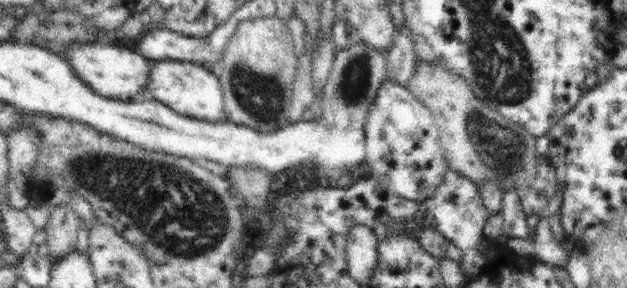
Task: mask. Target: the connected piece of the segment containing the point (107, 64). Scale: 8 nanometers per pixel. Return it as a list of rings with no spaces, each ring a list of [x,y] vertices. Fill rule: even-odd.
[[[124,40],[103,45],[74,43],[68,47],[64,57],[70,63],[76,76],[95,90],[95,93],[103,97],[127,99],[127,97],[147,97],[148,94],[147,87],[152,64],[148,58],[139,53],[128,40]],[[123,43],[127,43],[127,47],[131,47],[133,51],[121,49],[121,47],[125,47]]]

